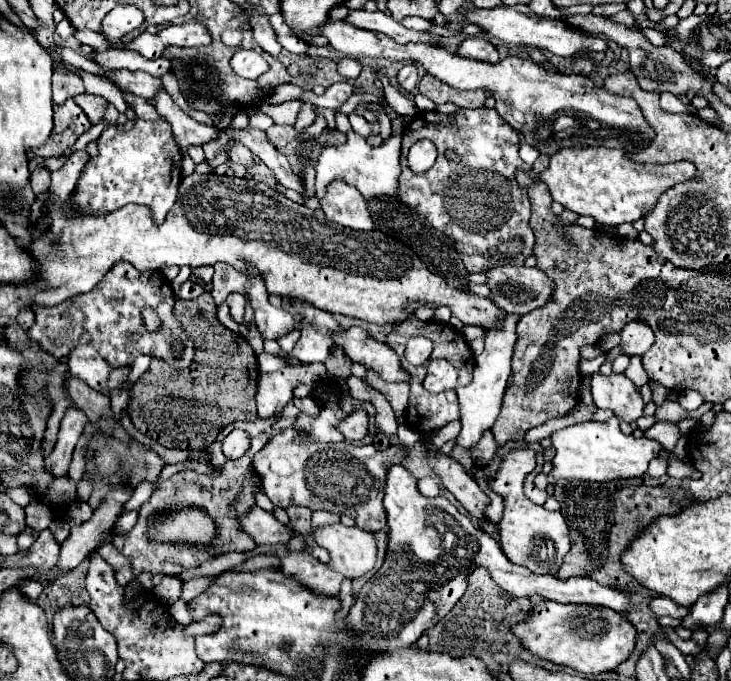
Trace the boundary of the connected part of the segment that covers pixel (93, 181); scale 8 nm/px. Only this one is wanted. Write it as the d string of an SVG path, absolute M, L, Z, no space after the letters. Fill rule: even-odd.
M137 117L131 131L121 133L113 125L107 127L97 139L97 145L99 155L85 165L75 193L71 195L71 205L75 205L75 211L99 215L113 213L129 203L139 203L153 211L157 223L163 223L177 199L183 161L181 149L171 131L171 123L163 117L157 121L145 121Z

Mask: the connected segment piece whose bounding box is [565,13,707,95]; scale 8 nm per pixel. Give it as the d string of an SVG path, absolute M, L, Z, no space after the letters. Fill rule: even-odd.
M567 15L565 21L573 27L579 27L583 31L595 33L595 35L605 35L607 39L615 41L617 45L629 49L629 65L633 75L637 75L637 81L643 89L647 91L655 91L655 93L673 93L673 95L681 95L687 91L707 91L707 83L703 83L703 79L699 79L699 75L695 75L695 71L691 71L691 67L687 67L687 61L673 51L669 45L667 47L655 47L651 45L645 35L637 29L637 27L627 27L623 23L615 23L609 17L601 17L601 15Z

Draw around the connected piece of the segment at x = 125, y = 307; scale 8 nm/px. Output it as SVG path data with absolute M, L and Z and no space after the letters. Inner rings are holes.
M115 263L115 267L111 267L111 271L97 283L93 291L71 297L55 307L35 305L33 313L37 321L27 333L43 351L51 353L59 361L65 361L73 347L89 343L111 367L131 365L137 355L151 355L165 359L173 369L185 369L193 361L193 343L173 317L173 305L173 289L163 273L137 271L131 267L131 263ZM147 307L151 307L161 319L161 327L157 331L147 331L143 323L141 313ZM175 343L181 343L183 347L179 357L173 353Z

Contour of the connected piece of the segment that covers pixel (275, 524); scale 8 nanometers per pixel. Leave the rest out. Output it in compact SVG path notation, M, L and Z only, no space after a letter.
M257 505L239 515L239 525L257 545L287 543L287 539L291 539L291 533L283 527L283 523L279 523L273 513Z

